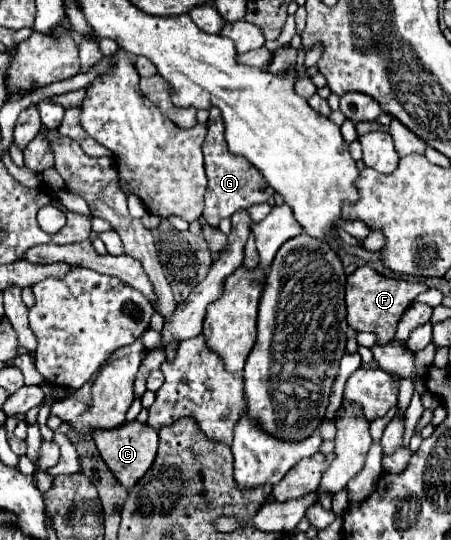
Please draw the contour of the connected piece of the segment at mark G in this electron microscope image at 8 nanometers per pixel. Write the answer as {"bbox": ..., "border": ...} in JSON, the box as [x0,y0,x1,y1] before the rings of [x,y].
{"bbox":[202,108,274,228],"border":[[[210,108],[210,120],[206,126],[208,126],[208,136],[202,144],[202,152],[204,152],[204,168],[208,176],[208,190],[206,190],[206,208],[202,216],[210,226],[216,228],[222,218],[230,218],[236,210],[266,202],[274,194],[274,190],[262,180],[260,172],[244,156],[236,156],[228,152],[224,140],[224,120],[218,108]]]}

